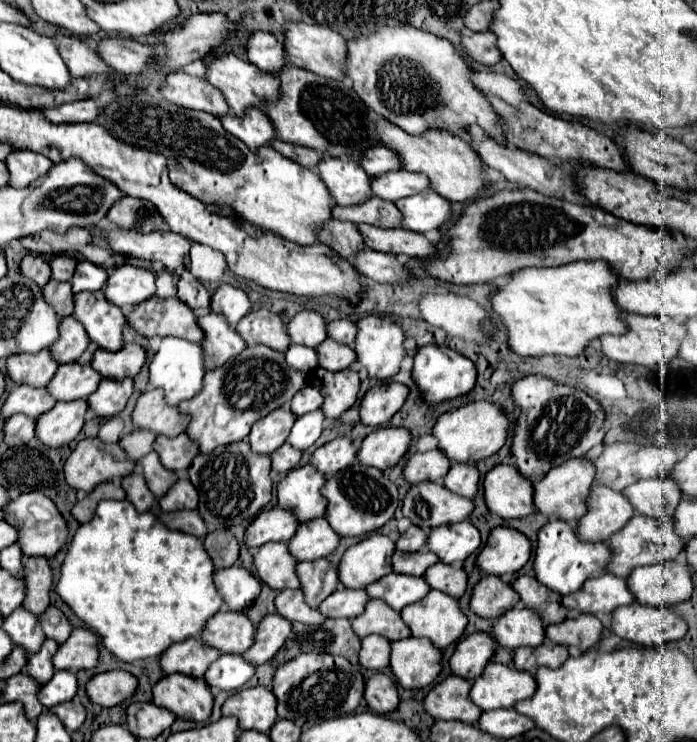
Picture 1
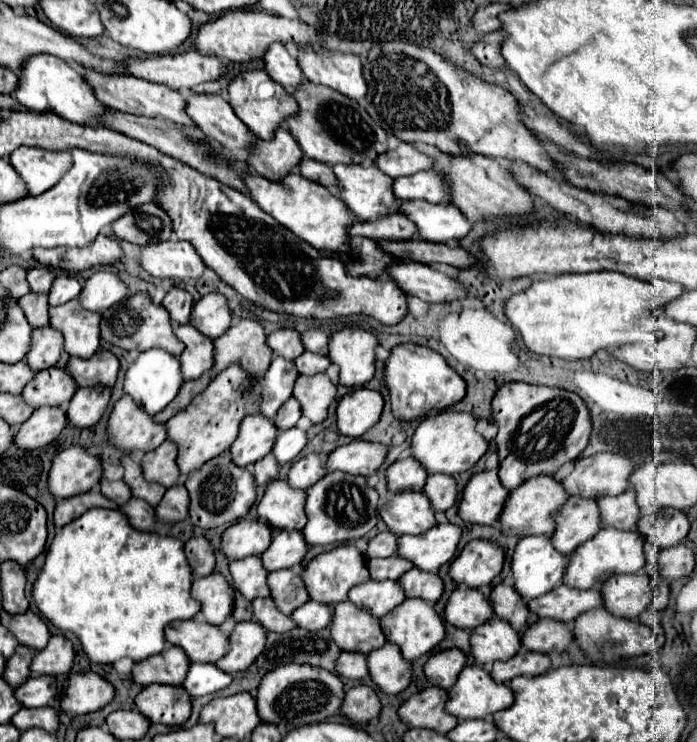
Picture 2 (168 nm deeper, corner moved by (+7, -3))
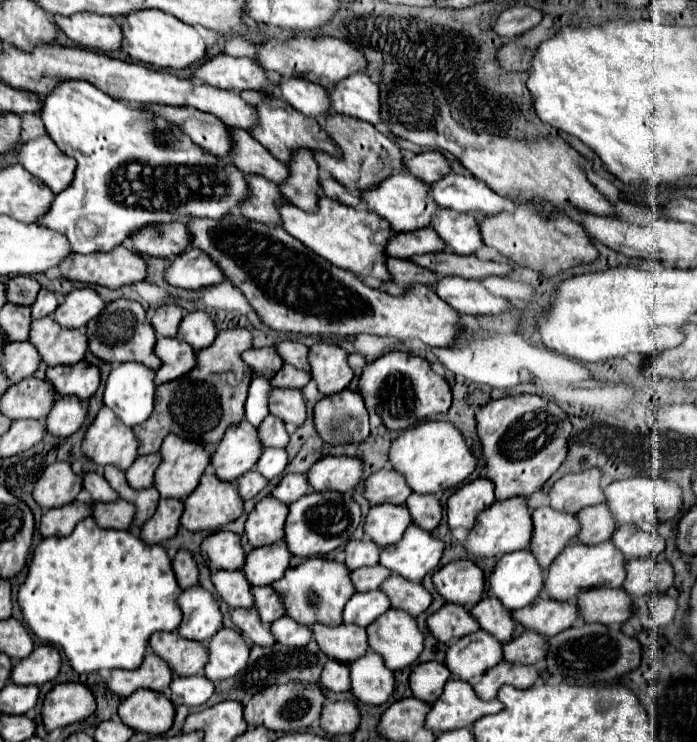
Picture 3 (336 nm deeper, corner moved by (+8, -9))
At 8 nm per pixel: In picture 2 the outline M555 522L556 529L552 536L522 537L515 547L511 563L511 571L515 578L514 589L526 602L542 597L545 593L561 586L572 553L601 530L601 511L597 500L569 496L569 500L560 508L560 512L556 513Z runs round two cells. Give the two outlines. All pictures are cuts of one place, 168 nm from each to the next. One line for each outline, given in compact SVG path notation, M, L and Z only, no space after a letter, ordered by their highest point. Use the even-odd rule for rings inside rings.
M569 496L560 512L556 513L555 522L553 548L570 558L581 544L595 537L602 528L597 500Z
M552 536L522 537L514 551L511 563L511 571L515 578L514 589L526 602L542 597L563 584L563 576L570 558L553 548Z

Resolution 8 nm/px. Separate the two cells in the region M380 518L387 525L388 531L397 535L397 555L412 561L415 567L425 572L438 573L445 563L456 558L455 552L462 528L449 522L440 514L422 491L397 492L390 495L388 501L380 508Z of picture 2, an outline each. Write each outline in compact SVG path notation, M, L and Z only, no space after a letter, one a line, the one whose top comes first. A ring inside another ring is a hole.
M422 491L397 492L380 508L380 518L397 537L422 535L437 525L440 514Z
M444 518L422 535L402 535L397 539L397 555L412 561L425 572L438 573L445 563L456 558L462 528Z

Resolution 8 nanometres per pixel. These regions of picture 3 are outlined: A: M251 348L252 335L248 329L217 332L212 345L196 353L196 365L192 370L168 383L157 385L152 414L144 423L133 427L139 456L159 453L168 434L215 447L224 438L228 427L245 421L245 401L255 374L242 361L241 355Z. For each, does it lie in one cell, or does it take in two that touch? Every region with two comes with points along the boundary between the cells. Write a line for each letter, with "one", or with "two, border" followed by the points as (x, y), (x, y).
A: one

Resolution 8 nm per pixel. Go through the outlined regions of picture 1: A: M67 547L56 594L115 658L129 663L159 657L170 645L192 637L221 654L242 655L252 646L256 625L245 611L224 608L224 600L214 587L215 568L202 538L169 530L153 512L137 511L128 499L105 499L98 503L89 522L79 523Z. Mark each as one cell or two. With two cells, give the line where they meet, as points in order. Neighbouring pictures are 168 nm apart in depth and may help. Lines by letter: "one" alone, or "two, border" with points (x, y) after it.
A: two, border (223, 608), (216, 611), (204, 623), (198, 637)

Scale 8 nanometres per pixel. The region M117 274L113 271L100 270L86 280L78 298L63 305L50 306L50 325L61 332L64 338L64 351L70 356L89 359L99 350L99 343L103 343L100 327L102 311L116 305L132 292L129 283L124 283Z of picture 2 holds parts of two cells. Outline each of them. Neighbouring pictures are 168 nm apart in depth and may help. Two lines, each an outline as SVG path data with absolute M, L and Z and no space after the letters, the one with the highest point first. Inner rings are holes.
M100 270L89 277L78 296L82 308L102 312L128 296L132 289L129 289L129 283L124 283L117 274L113 271Z
M75 298L63 305L50 306L49 316L51 327L61 332L64 338L64 351L66 353L70 356L82 357L82 359L89 359L97 353L100 347L99 343L103 343L100 327L102 312L85 310L78 298Z

